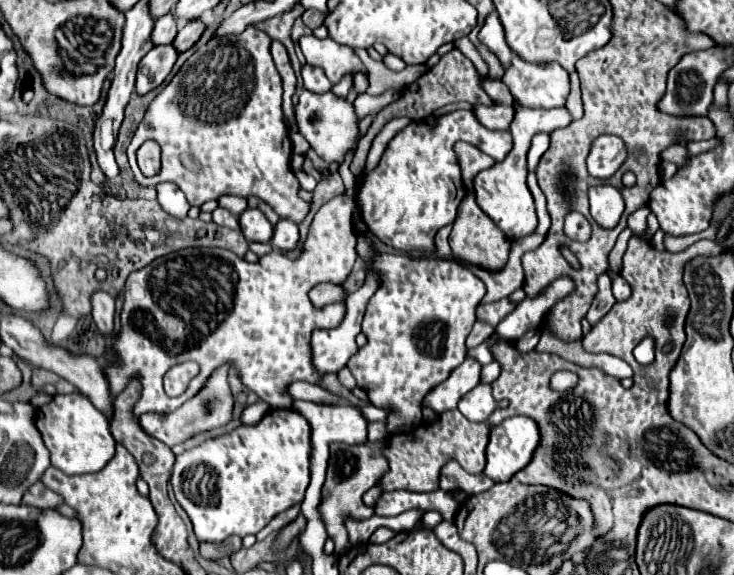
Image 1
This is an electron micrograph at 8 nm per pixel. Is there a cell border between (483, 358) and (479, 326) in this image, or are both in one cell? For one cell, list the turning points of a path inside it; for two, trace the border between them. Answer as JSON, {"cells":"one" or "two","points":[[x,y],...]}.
{"cells":"two","points":[[468,349],[474,349],[475,347],[478,347],[481,343],[484,343],[488,338],[491,338],[493,333],[495,332]]}

